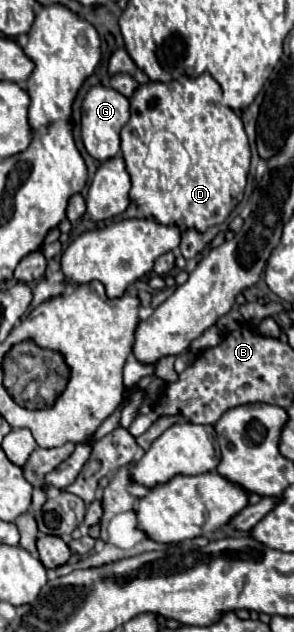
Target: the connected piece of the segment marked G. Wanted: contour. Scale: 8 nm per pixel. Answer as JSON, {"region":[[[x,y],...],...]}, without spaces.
{"region":[[[105,85],[91,87],[81,107],[81,135],[87,153],[99,161],[107,161],[115,157],[121,151],[119,133],[127,121],[129,121],[129,101],[121,93]]]}

